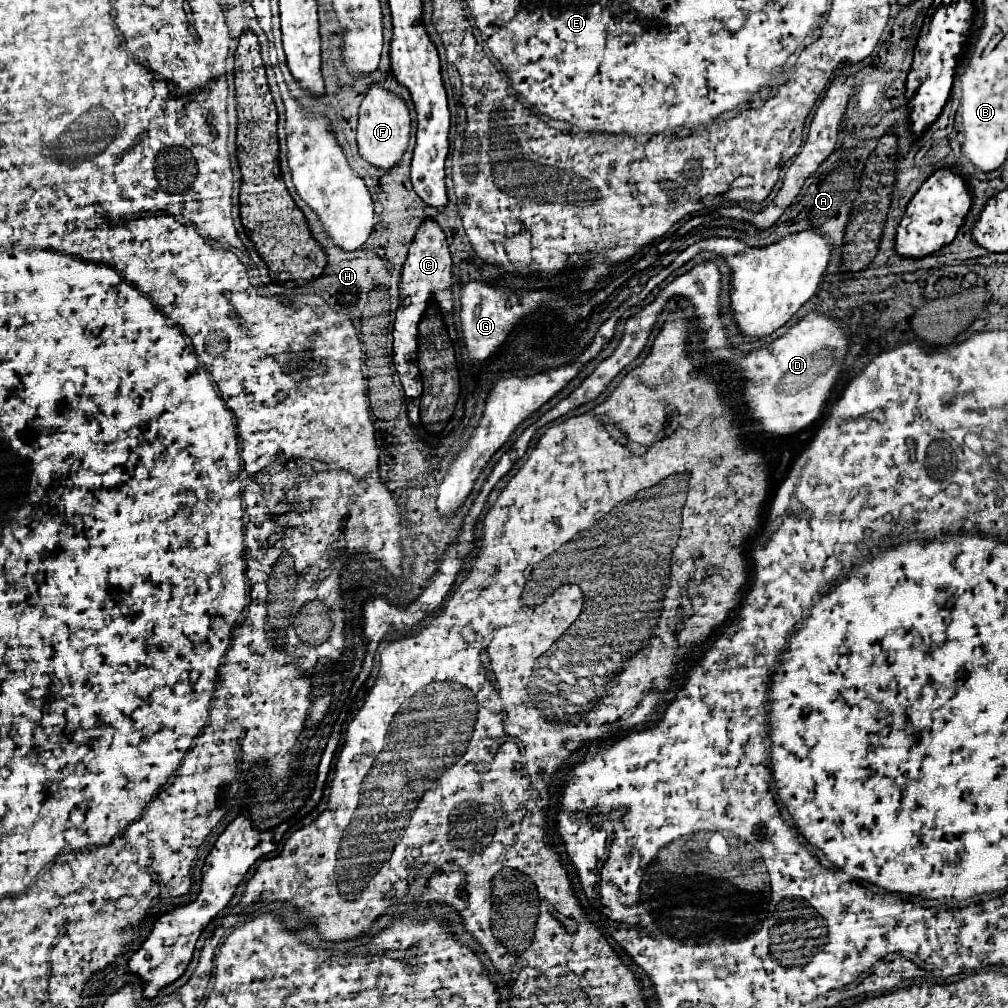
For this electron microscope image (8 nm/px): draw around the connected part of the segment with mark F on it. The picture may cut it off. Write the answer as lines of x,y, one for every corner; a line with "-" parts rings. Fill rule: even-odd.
371,84
359,108
359,126
357,126
359,154
377,168
391,168
401,160
407,148
409,130
411,130
411,118
403,98
389,92
381,84

